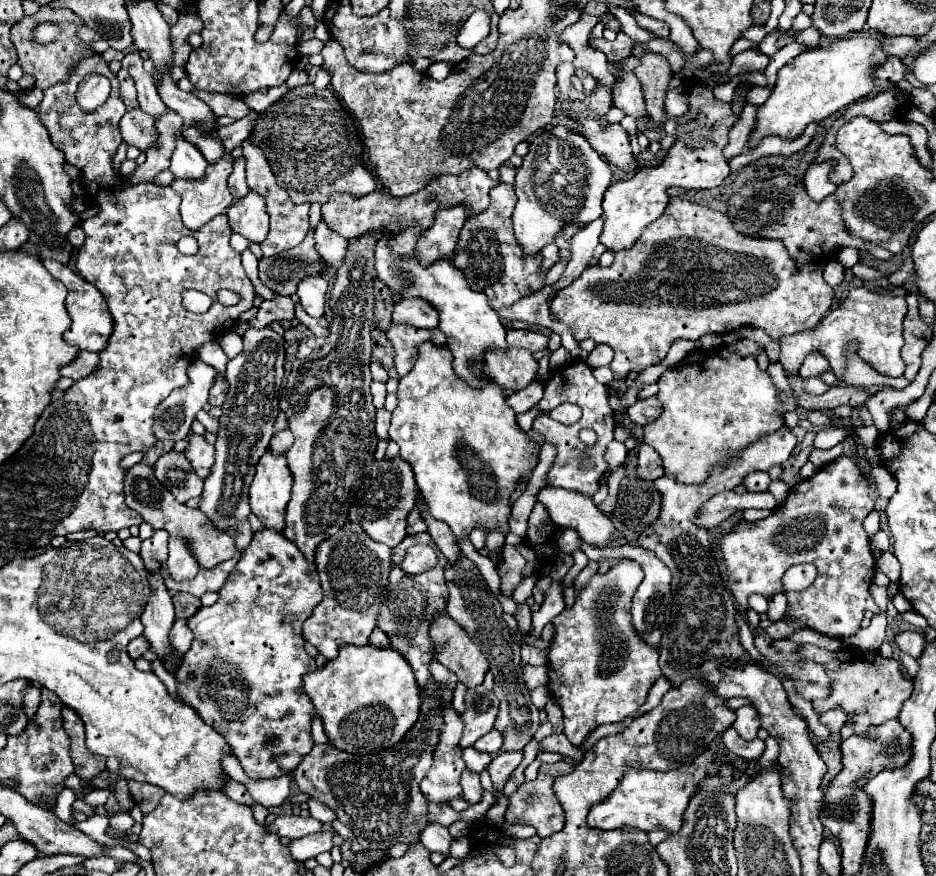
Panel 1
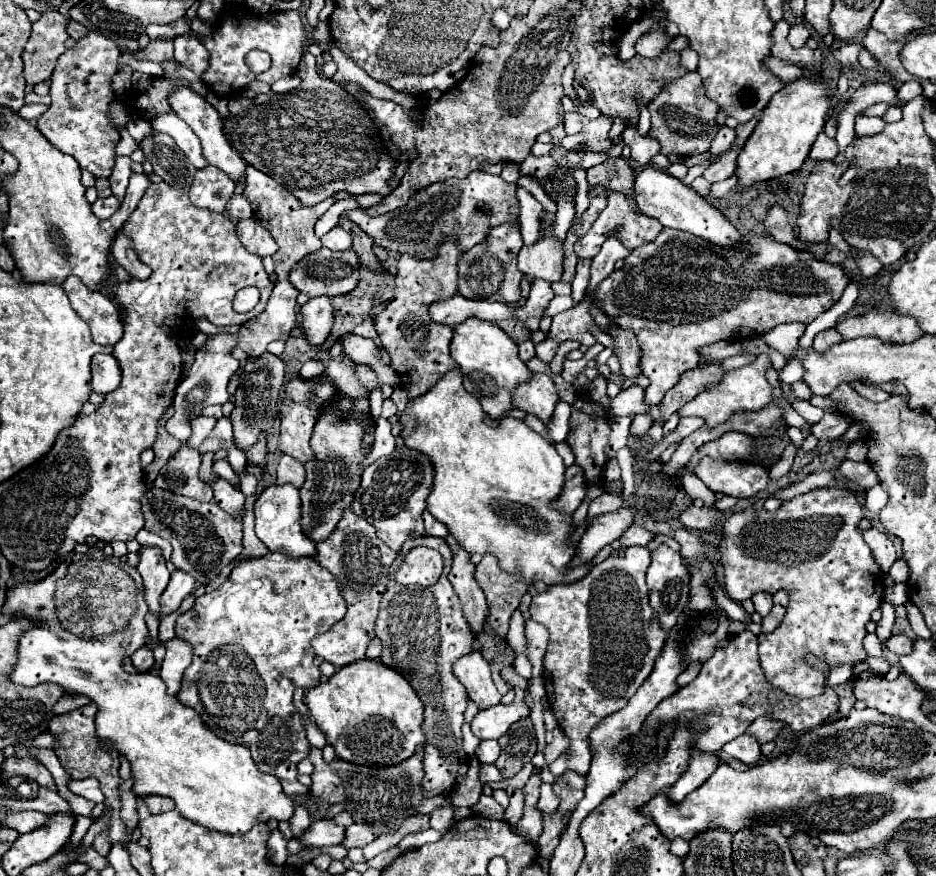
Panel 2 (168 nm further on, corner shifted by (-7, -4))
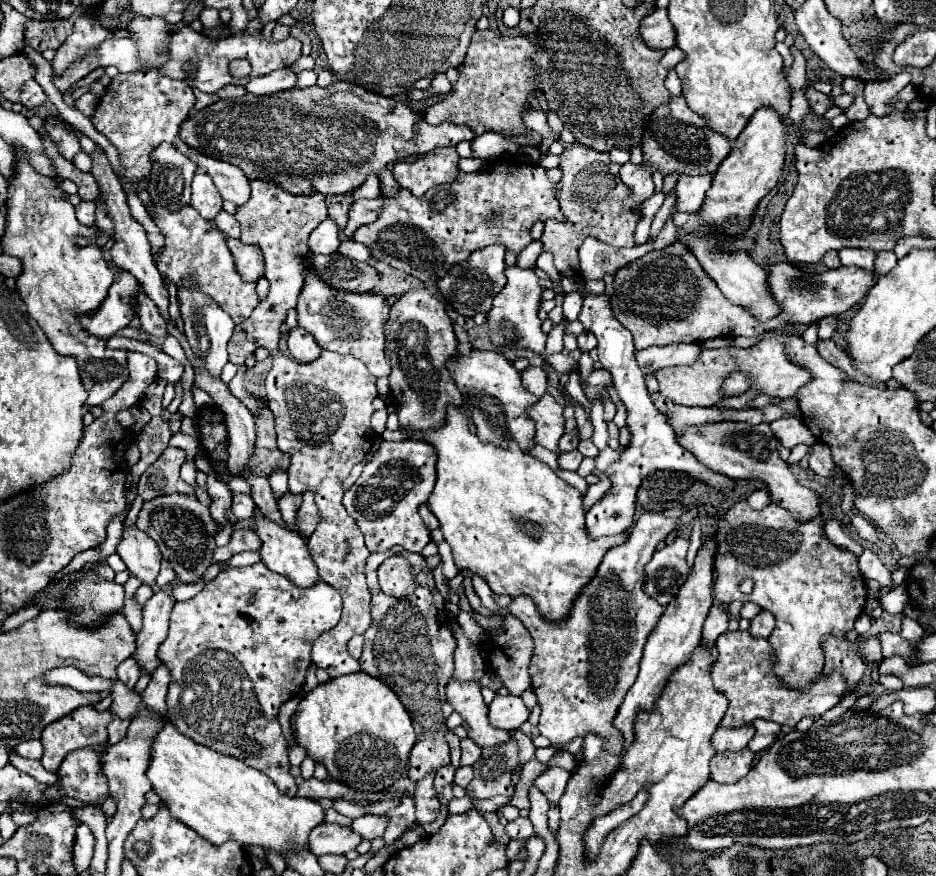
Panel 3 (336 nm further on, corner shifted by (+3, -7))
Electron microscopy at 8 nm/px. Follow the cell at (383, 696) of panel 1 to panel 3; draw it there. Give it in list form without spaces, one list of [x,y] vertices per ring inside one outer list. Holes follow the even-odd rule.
[[[364,673],[336,677],[324,685],[318,685],[300,701],[298,711],[294,715],[294,725],[296,725],[296,743],[302,749],[306,749],[308,757],[312,757],[316,763],[322,763],[332,779],[346,783],[362,793],[364,791],[378,793],[390,789],[392,783],[402,777],[408,763],[408,755],[414,747],[412,719],[404,709],[404,705],[400,703],[400,699],[396,699],[396,693],[392,693],[388,685]]]

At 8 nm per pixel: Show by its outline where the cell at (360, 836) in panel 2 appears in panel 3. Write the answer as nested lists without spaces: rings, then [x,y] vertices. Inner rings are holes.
[[[364,815],[360,819],[354,819],[352,829],[360,835],[364,835],[364,839],[372,841],[376,837],[382,837],[388,825],[388,817],[386,815]]]

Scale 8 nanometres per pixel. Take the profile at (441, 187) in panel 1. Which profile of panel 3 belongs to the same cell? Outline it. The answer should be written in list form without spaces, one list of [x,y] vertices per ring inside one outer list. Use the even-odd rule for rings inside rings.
[[[510,157],[510,163],[494,161],[494,171],[460,171],[454,183],[432,187],[420,199],[408,189],[398,189],[392,205],[384,205],[372,225],[360,227],[354,241],[364,243],[376,261],[384,261],[424,283],[434,283],[476,249],[498,243],[520,253],[532,241],[532,223],[546,219],[562,219],[546,169]],[[492,211],[500,211],[500,215],[492,215]]]

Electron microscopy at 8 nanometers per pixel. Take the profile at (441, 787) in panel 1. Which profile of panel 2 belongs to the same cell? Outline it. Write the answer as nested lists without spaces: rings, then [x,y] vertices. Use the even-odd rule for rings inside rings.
[[[414,538],[404,542],[400,554],[398,554],[398,562],[402,564],[406,554],[408,554],[408,546],[434,546],[442,556],[444,556],[444,572],[438,580],[436,586],[428,586],[428,588],[406,588],[402,584],[396,582],[396,578],[388,580],[382,604],[380,604],[380,612],[378,612],[378,620],[376,620],[376,636],[382,640],[382,664],[396,668],[404,678],[408,678],[408,682],[412,684],[412,688],[416,690],[416,694],[420,696],[420,700],[424,702],[424,734],[426,734],[426,748],[424,748],[424,780],[422,780],[422,788],[430,794],[442,794],[442,796],[450,796],[458,790],[458,784],[464,780],[466,772],[468,772],[468,756],[462,750],[462,724],[464,724],[464,710],[466,710],[466,690],[462,688],[462,684],[458,682],[458,678],[452,676],[452,664],[462,658],[464,654],[470,654],[476,646],[474,634],[470,630],[468,620],[462,614],[462,604],[448,580],[448,572],[452,566],[452,552],[446,544],[444,538]]]

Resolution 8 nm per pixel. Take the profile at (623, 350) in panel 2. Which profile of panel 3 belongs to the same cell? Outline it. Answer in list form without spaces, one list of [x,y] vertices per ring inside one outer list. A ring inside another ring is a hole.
[[[586,295],[584,297],[584,305],[580,311],[580,323],[584,325],[586,331],[592,331],[598,339],[598,357],[604,369],[608,369],[614,377],[614,387],[622,399],[622,403],[628,409],[628,419],[626,425],[630,429],[630,445],[620,453],[620,457],[616,459],[616,463],[612,463],[606,469],[606,477],[610,479],[610,489],[608,493],[598,499],[592,509],[586,513],[586,527],[588,527],[588,535],[592,539],[596,537],[604,537],[604,535],[618,535],[624,533],[632,527],[634,523],[634,513],[636,513],[636,491],[642,483],[642,479],[656,469],[668,469],[668,471],[678,471],[678,473],[686,473],[694,479],[698,479],[700,483],[704,481],[710,487],[716,489],[732,489],[734,481],[728,479],[726,475],[708,471],[708,467],[704,467],[700,461],[696,461],[694,455],[690,455],[688,451],[684,451],[684,447],[680,447],[674,439],[674,429],[666,423],[666,415],[662,415],[650,401],[648,391],[646,391],[646,383],[644,383],[644,373],[640,371],[636,359],[634,359],[634,343],[632,343],[632,335],[626,331],[626,327],[622,327],[616,317],[612,315],[610,303],[606,295]]]

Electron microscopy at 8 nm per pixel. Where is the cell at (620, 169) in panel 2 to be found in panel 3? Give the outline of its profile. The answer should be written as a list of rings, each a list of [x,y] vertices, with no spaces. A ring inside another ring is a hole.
[[[574,143],[560,155],[558,167],[562,169],[558,201],[560,211],[564,213],[564,221],[544,221],[544,233],[540,241],[544,251],[552,253],[558,273],[562,277],[576,277],[580,275],[578,249],[586,237],[594,237],[612,247],[634,247],[634,227],[638,219],[632,219],[632,215],[620,207],[624,195],[628,195],[628,189],[624,183],[620,183],[620,165],[612,163],[608,153],[598,153],[590,147]]]

